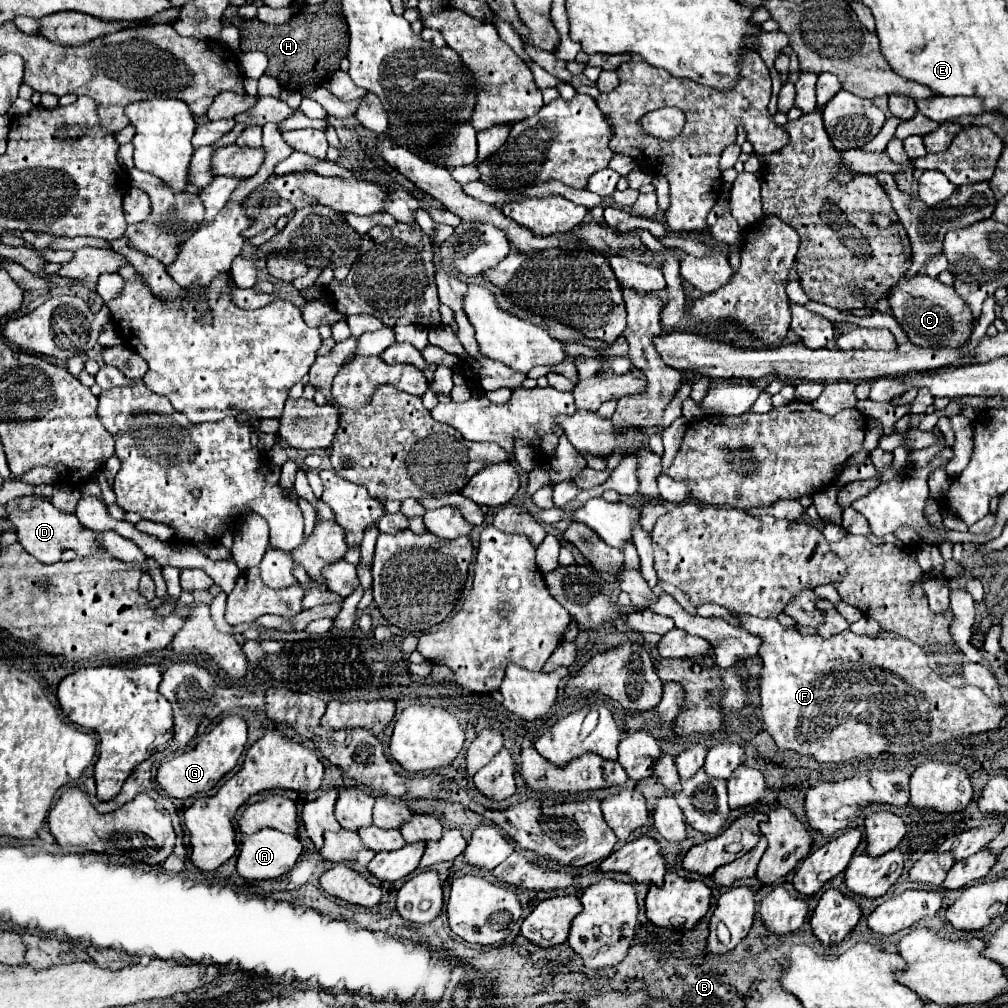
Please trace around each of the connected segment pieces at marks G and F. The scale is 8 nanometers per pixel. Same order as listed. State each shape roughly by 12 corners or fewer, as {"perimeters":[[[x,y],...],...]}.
{"perimeters":[[[226,716],[158,768],[170,798],[210,792],[234,770],[246,722]],[[762,638],[780,750],[842,764],[1000,728],[904,638]]]}

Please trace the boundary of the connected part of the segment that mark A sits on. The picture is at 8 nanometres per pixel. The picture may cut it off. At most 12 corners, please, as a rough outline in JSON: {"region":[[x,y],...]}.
{"region":[[264,828],[244,836],[236,872],[246,880],[292,870],[302,844]]}

